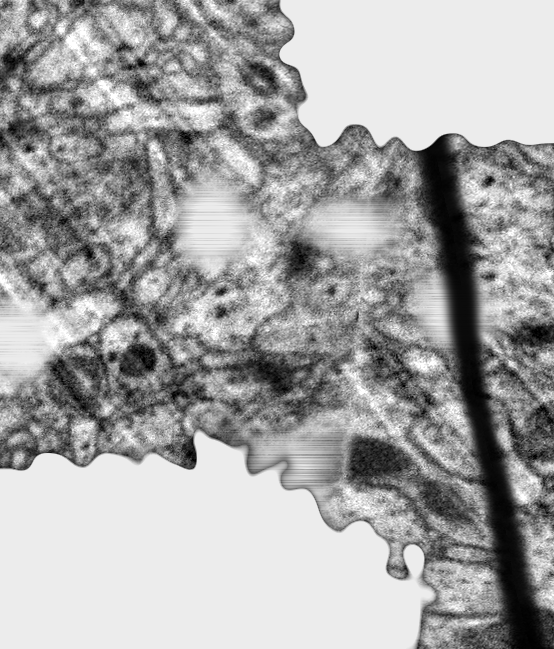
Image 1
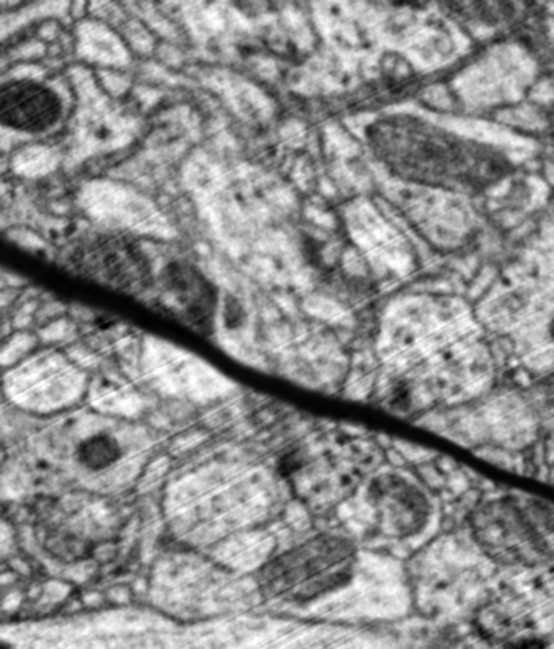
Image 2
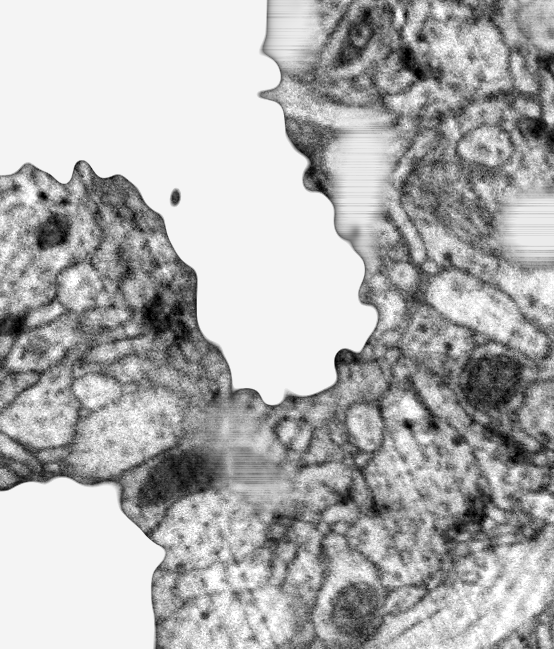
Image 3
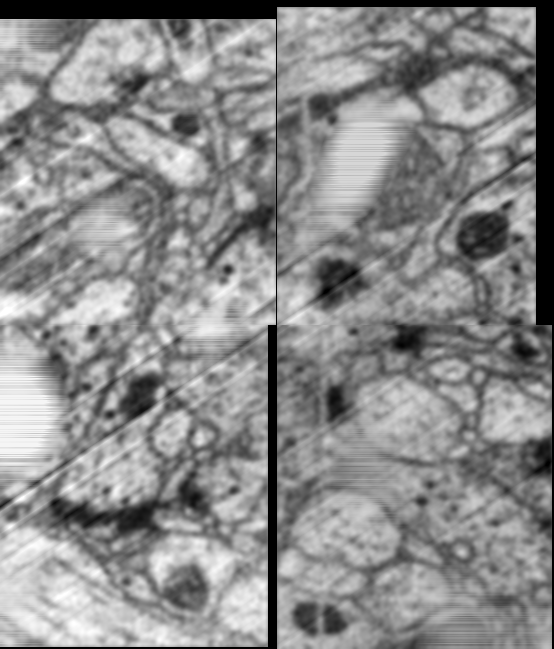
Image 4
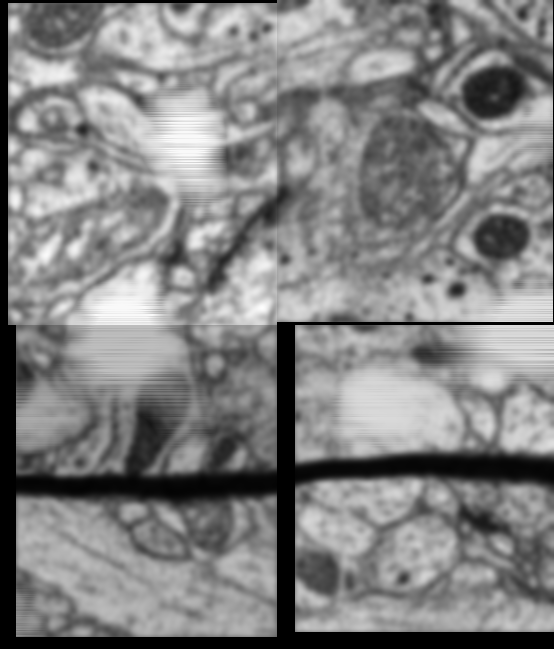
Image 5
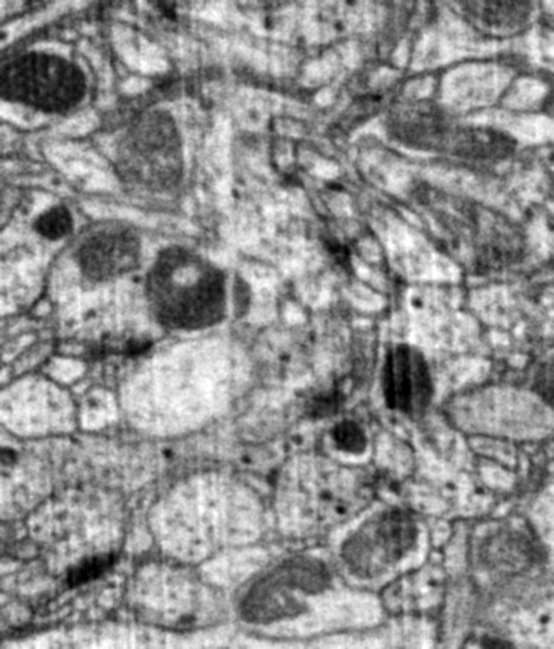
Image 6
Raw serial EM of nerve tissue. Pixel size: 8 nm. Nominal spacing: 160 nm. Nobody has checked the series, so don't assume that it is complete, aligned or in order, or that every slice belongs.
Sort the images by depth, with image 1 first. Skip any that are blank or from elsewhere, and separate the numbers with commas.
1, 3, 4, 5, 6, 2

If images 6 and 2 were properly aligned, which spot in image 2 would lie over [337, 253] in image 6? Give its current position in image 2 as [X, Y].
[328, 272]

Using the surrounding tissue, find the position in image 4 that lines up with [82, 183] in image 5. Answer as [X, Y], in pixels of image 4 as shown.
[74, 185]

